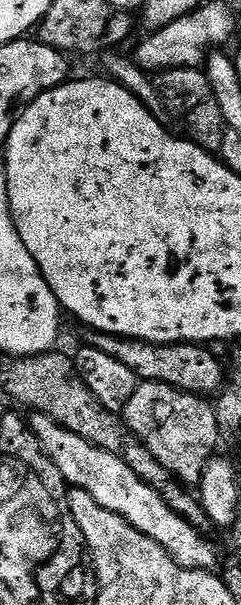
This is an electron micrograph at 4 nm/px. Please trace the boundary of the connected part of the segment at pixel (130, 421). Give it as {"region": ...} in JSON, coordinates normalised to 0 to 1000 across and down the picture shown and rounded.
{"region":[[[577,631],[548,663],[498,681],[531,709],[759,802],[817,802],[913,727],[892,668],[867,658],[739,646],[676,633]]]}

